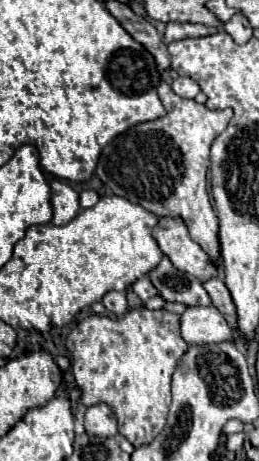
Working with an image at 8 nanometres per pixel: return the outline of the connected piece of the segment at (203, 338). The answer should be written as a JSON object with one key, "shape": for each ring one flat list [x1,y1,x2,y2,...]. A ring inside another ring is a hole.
{"shape":[[215,306,185,308,179,318,179,328,181,338,193,346,231,340,231,328]]}

